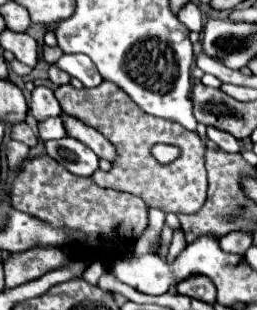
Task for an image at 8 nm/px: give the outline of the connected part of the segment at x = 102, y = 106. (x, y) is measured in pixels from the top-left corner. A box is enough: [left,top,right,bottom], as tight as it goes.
[55,80,207,214]

